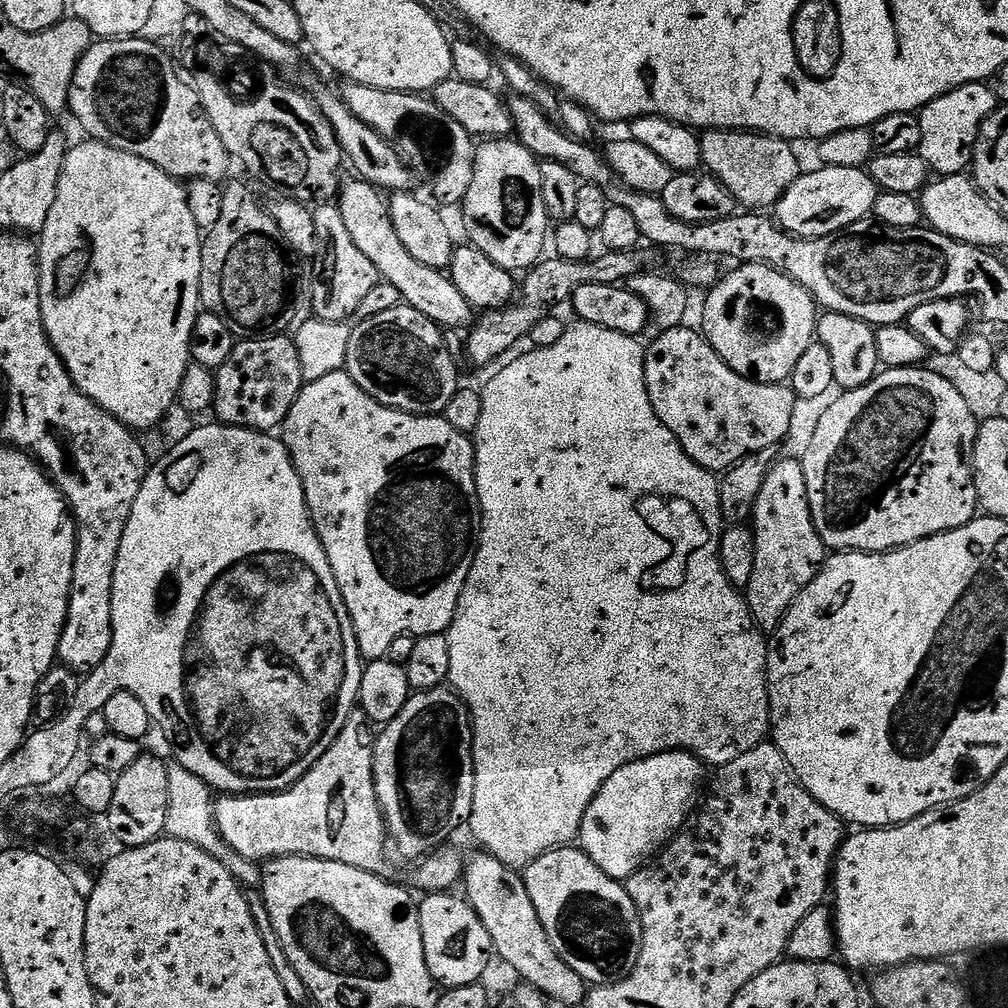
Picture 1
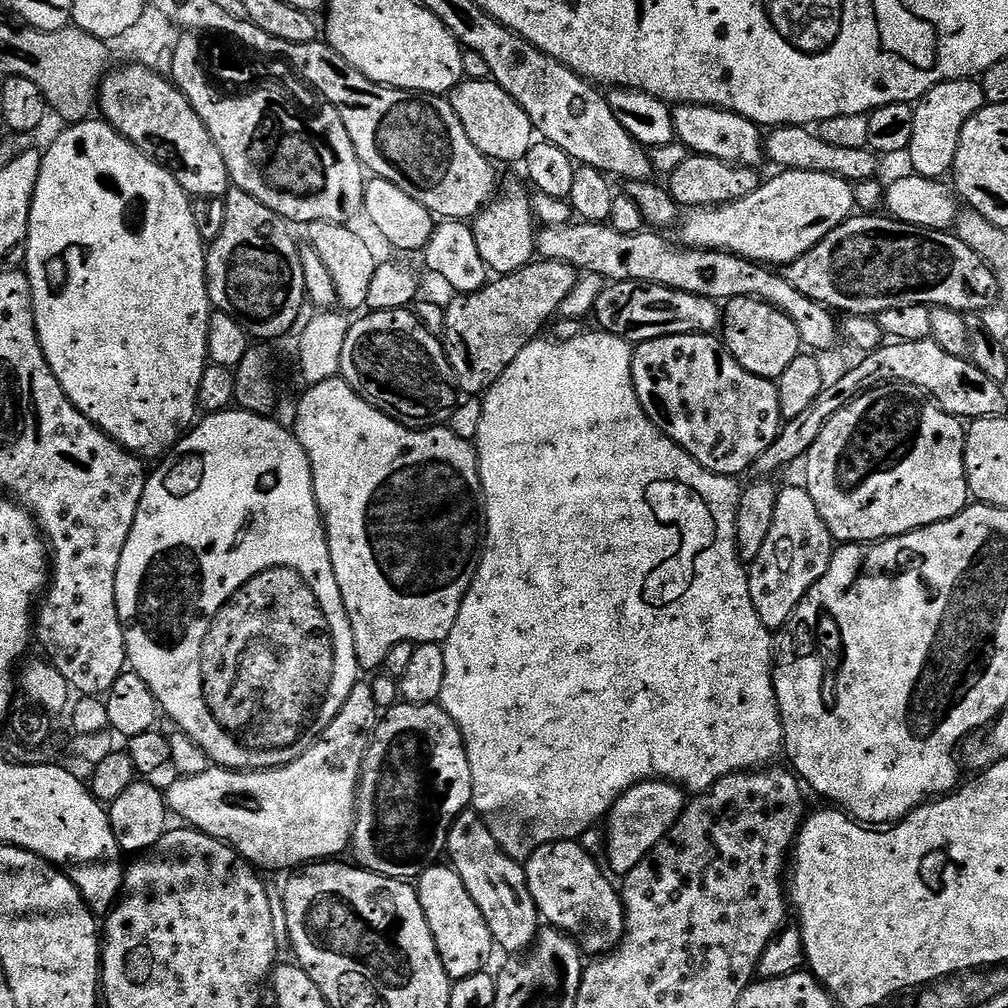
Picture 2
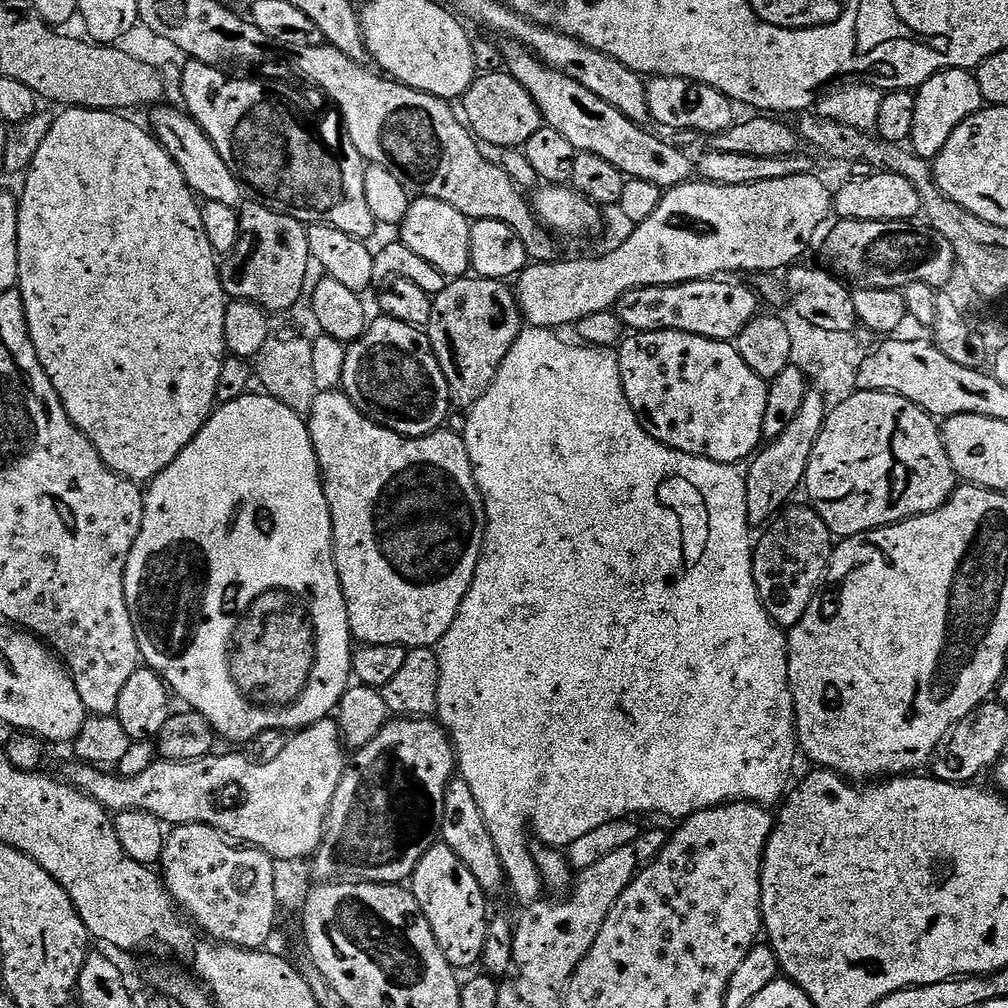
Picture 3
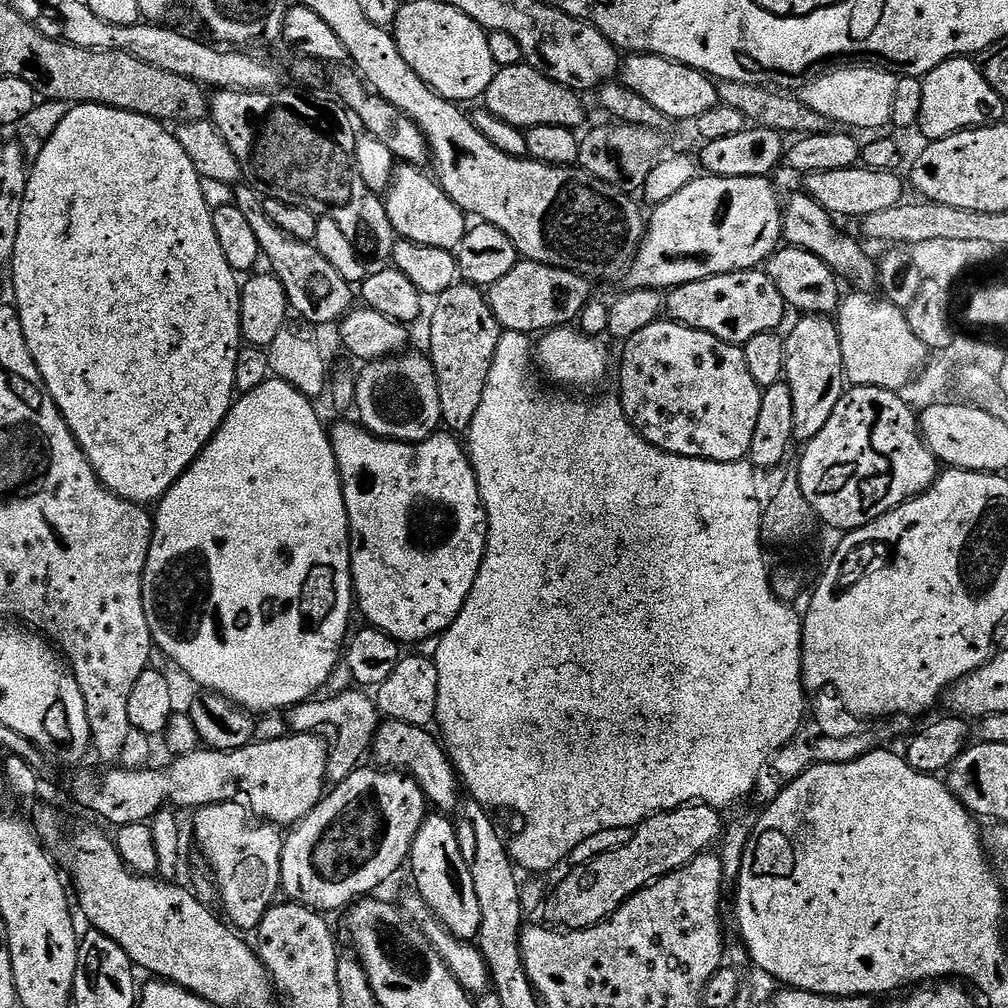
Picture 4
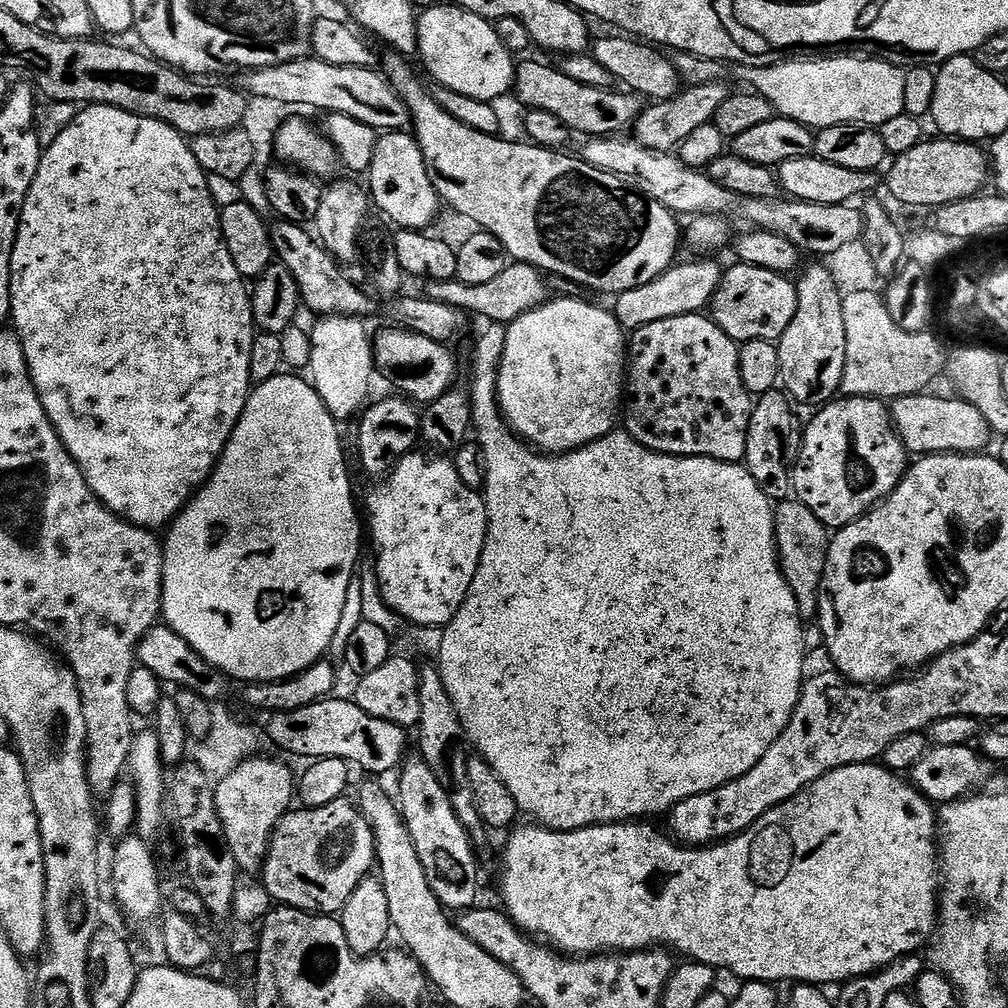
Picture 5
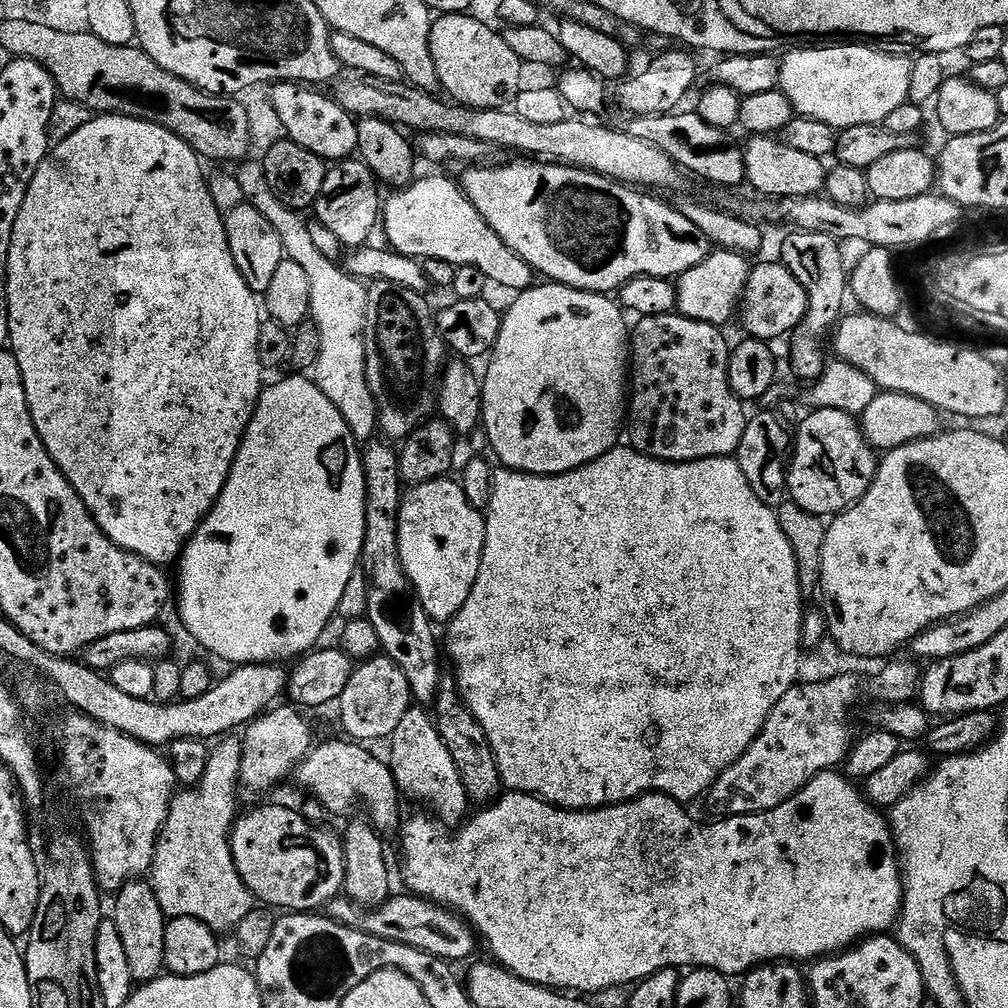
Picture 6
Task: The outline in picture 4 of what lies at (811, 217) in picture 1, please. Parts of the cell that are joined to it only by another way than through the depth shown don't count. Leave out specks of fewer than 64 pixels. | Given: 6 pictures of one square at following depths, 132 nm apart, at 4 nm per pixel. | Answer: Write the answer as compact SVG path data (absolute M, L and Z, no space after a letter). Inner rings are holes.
M700 174L690 182L690 186L678 190L674 198L666 198L666 202L655 205L651 209L652 216L650 212L646 220L644 241L628 266L627 287L671 290L718 274L759 269L782 244L782 200L779 195L776 197L772 182L762 176L722 178ZM521 259L510 274L487 285L486 295L490 310L503 331L543 334L573 323L571 320L588 300L588 284L589 281L576 272Z

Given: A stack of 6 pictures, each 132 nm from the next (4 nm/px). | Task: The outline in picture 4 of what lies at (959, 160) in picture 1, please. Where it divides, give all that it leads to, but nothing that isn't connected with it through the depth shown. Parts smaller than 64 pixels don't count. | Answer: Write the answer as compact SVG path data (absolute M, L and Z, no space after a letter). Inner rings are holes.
M968 58L947 60L942 66L929 72L922 80L922 114L918 132L925 136L925 141L941 140L964 132L967 128L983 128L999 121L1006 108L1005 101L994 94L990 82L982 78L975 63Z

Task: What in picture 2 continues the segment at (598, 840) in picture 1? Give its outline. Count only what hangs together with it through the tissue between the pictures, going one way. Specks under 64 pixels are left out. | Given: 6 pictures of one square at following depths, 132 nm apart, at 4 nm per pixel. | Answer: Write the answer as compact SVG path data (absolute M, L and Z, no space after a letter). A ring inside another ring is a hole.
M653 778L635 784L618 798L616 805L608 811L608 864L607 867L619 874L626 874L638 866L662 842L662 838L675 824L684 812L686 793L679 784L668 780Z

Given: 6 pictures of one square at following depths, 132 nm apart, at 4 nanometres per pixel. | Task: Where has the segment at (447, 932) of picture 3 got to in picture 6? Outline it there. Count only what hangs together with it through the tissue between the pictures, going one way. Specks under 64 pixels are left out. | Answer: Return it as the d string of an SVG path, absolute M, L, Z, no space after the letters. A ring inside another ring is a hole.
M424 706L409 708L406 718L398 722L398 730L394 730L390 738L391 744L392 753L386 756L386 763L391 768L401 793L405 797L413 796L414 799L429 804L433 813L441 812L449 820L449 825L459 825L469 815L470 801L466 786L462 786L458 766L454 766L454 758L450 758L450 750L436 729L433 713Z

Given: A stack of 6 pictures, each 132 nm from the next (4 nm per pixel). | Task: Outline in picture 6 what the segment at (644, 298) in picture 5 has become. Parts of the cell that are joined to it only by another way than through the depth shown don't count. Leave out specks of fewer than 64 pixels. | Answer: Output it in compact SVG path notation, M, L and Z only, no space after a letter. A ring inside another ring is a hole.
M715 249L712 252L705 255L702 262L688 268L683 275L677 277L676 310L679 315L692 320L724 326L732 316L735 317L737 304L743 299L751 267L743 253L728 249Z

